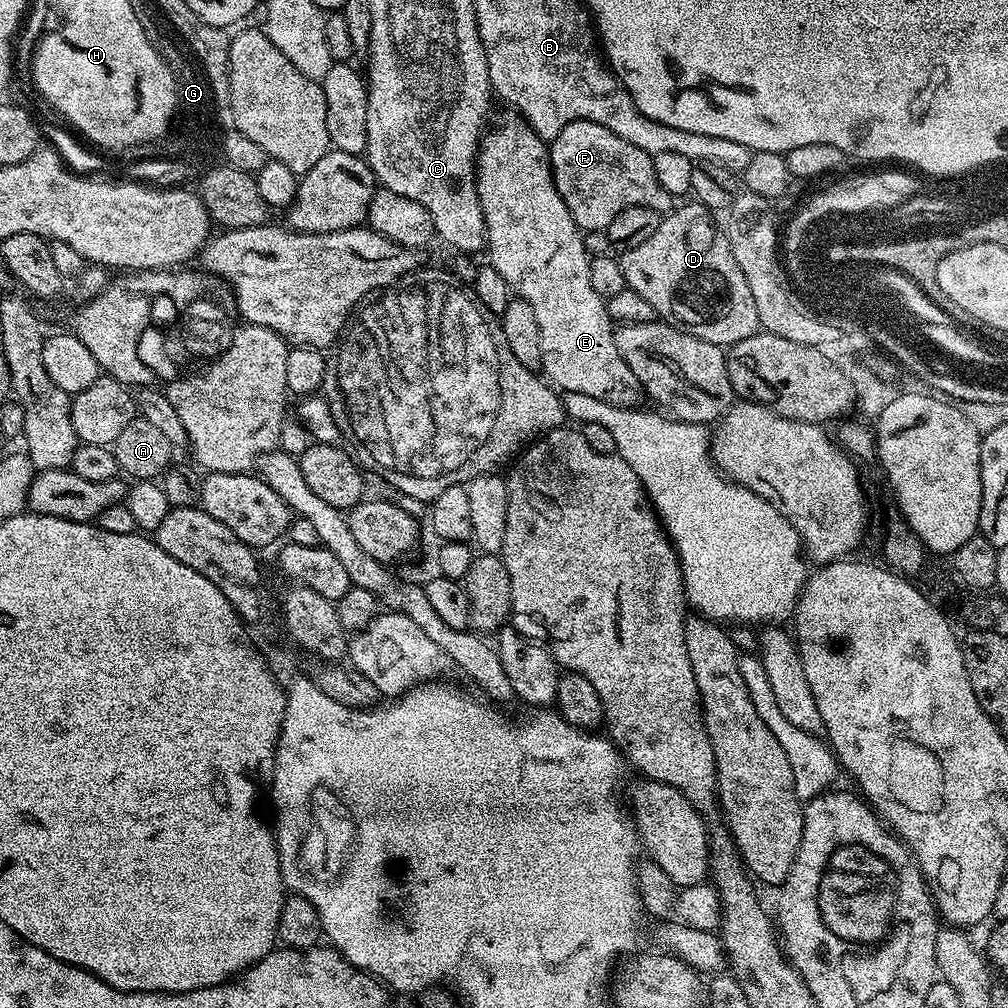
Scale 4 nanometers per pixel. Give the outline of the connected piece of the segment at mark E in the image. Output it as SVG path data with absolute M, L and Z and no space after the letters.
M523 118L515 119L506 121L501 128L489 127L476 149L476 185L486 229L487 263L505 279L519 299L530 302L534 309L542 337L540 366L557 389L563 393L602 398L620 407L635 407L644 391L618 350L607 303L594 294L594 286L590 286L590 257L584 249L584 236L566 202L562 202L562 194L558 194L558 186L552 177L549 145Z

